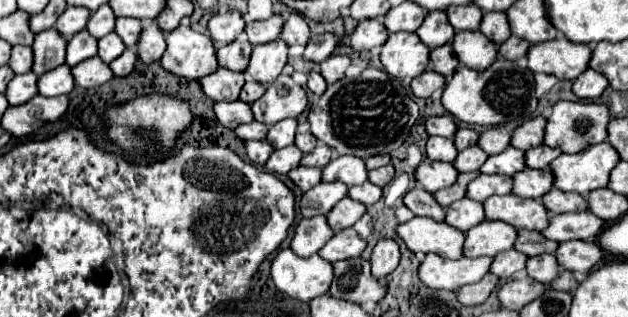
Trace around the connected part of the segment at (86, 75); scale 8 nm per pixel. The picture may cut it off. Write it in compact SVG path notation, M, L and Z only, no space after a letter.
M99 56L83 60L81 64L73 66L71 72L73 72L75 80L77 80L77 86L83 86L83 88L101 86L101 84L109 82L115 76L113 70L109 68L109 64L105 64L103 60L99 60Z

